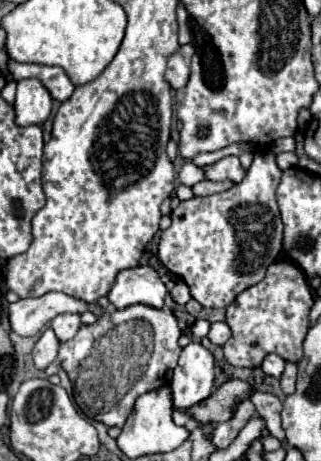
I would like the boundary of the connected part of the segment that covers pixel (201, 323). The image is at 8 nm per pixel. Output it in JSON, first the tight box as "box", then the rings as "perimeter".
{"box":[190,320,210,340],"perimeter":[[[196,320],[192,326],[190,326],[190,334],[194,336],[194,340],[200,340],[208,334],[208,328],[210,328],[210,322],[208,320]]]}

